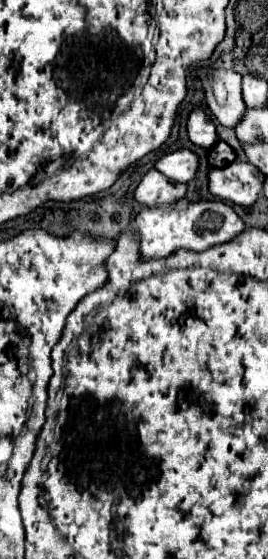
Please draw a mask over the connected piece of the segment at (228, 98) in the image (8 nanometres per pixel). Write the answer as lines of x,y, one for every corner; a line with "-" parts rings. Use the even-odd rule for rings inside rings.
216,71
214,79
204,77
202,87
206,89
206,101
214,119
230,129
236,129
240,117
246,113
246,105
240,93
242,75
234,71

